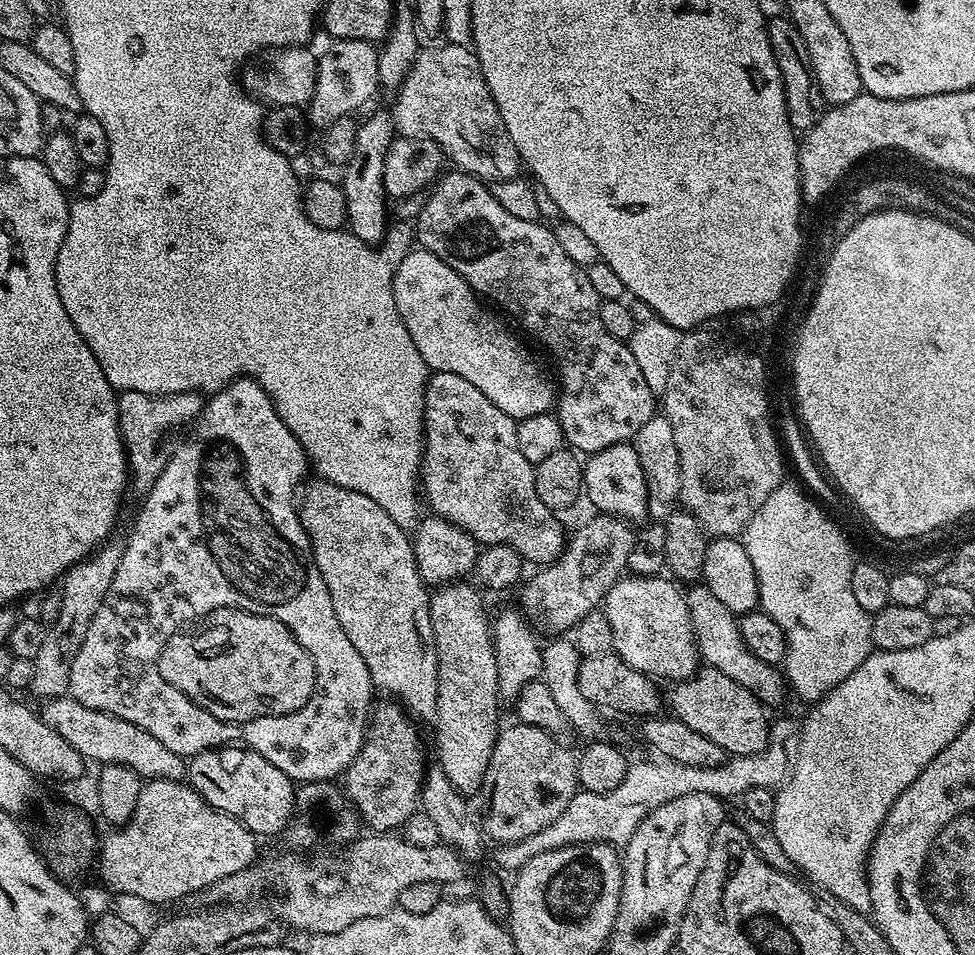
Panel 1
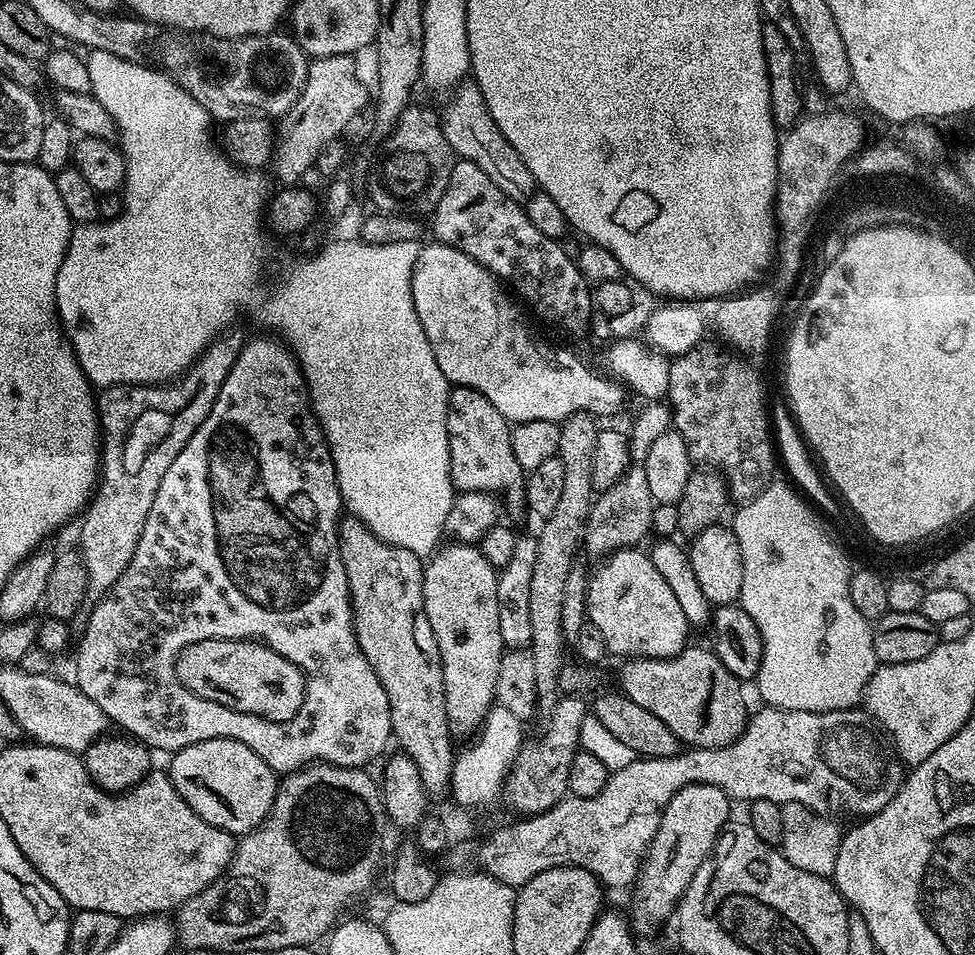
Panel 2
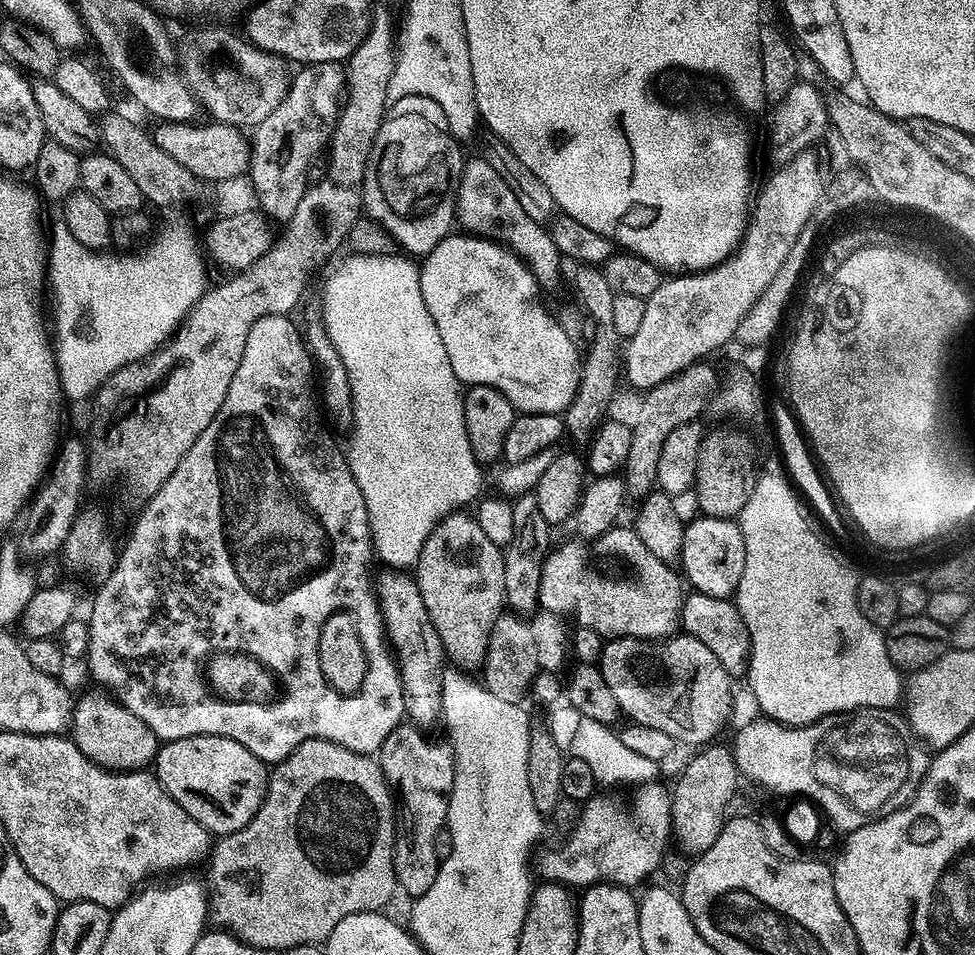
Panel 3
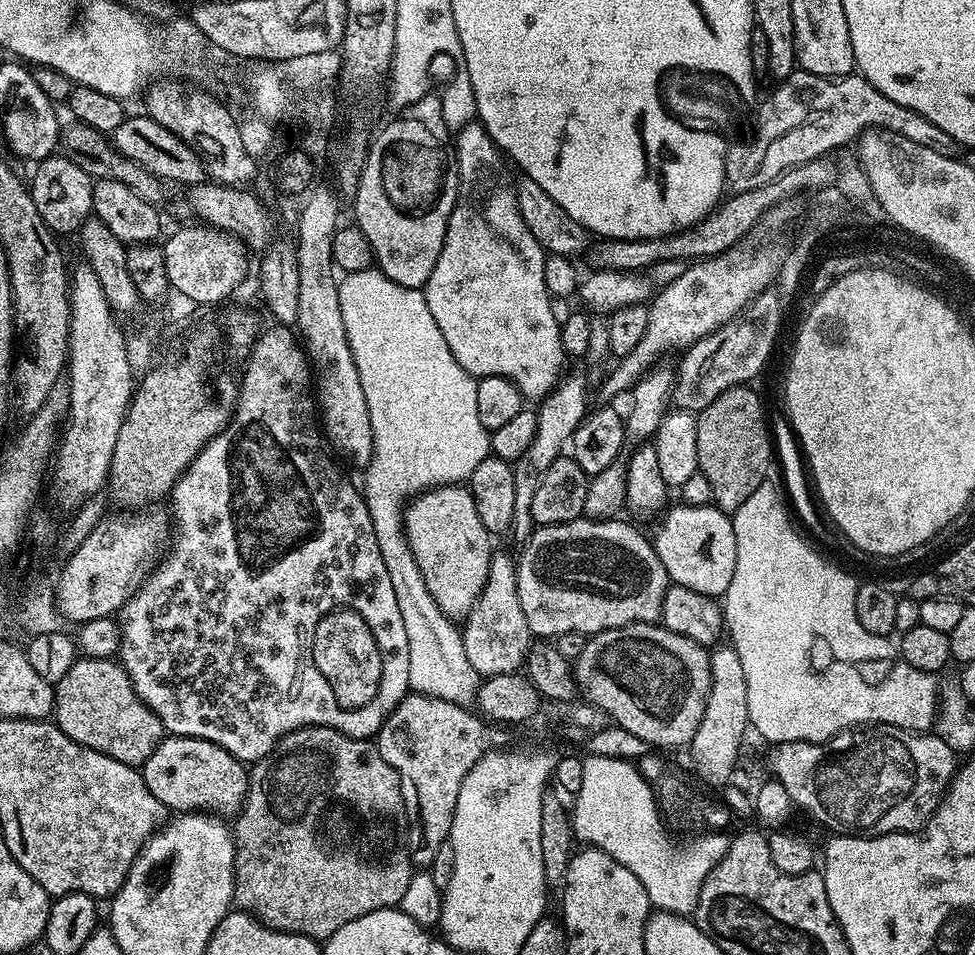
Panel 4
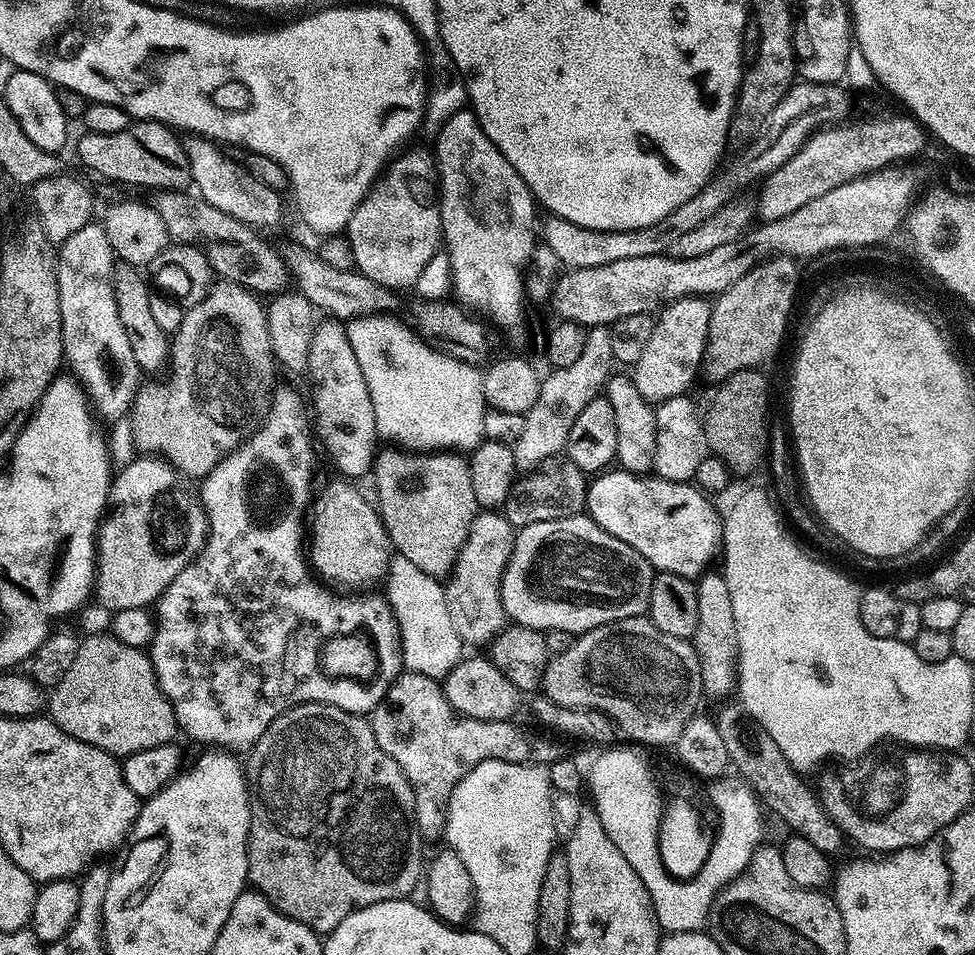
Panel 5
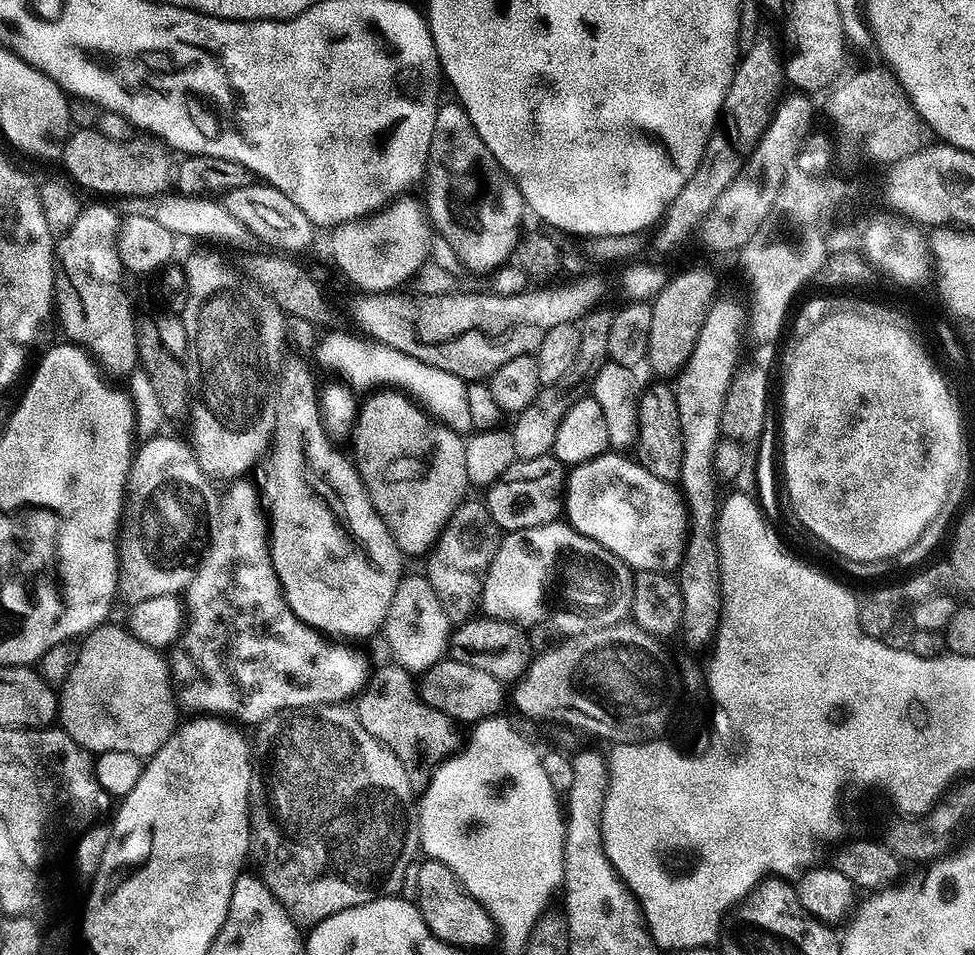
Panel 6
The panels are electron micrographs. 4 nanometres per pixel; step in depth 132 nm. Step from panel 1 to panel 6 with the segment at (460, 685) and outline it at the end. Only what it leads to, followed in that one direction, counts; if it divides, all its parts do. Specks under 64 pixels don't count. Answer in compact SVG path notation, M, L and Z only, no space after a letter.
M384 386L368 395L372 394L365 400L363 397L359 405L356 424L350 433L350 456L368 491L374 510L378 510L378 514L386 522L401 552L408 558L423 557L430 552L440 531L469 495L465 437L448 427L443 420L425 411L407 391Z

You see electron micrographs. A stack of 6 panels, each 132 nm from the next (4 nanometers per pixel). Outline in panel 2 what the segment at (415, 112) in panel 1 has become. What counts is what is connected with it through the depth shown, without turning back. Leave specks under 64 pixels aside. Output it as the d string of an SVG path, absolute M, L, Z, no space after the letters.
M475 82L461 83L448 98L448 105L444 112L439 113L439 118L440 128L446 134L446 142L450 142L453 152L459 159L477 164L498 186L498 190L505 192L512 200L527 201L537 191L536 180L530 174L526 162L522 162L518 150L514 150L514 146L506 142L502 130L498 130L479 86Z

